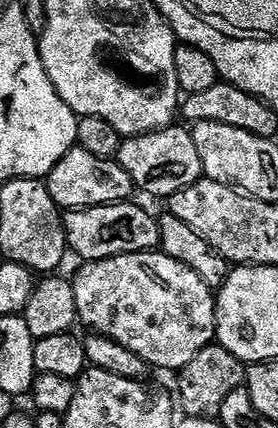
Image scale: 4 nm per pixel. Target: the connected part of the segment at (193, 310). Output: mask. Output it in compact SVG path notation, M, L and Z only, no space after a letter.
M161 249L153 251L138 251L137 253L125 253L117 257L109 257L108 259L92 259L82 264L76 275L73 275L73 286L75 288L75 296L77 297L77 313L79 314L78 322L84 323L94 334L104 335L105 338L111 339L114 343L121 344L125 349L129 349L137 357L141 357L152 368L164 367L167 371L178 373L183 370L185 365L189 365L189 361L193 361L193 357L197 357L197 353L201 353L201 349L212 346L216 342L215 333L215 301L216 292L209 285L205 285L205 281L201 281L201 277L197 273L193 273L193 269L189 269L189 265L181 265L181 261L173 261L173 257L169 257Z

